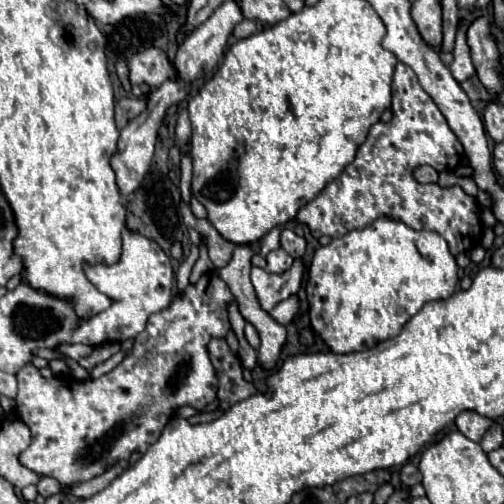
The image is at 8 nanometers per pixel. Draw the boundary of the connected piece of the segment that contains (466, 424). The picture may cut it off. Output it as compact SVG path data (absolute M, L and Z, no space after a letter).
M464 410L456 416L454 420L456 428L466 436L470 438L472 442L480 442L482 436L486 434L486 430L492 426L492 420L490 418L484 418L472 410Z

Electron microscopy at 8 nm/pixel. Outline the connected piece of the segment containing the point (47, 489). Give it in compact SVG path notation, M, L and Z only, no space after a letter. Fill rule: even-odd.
M42 478L40 482L38 482L38 492L42 494L42 496L52 496L52 494L56 494L58 492L58 480L56 478Z

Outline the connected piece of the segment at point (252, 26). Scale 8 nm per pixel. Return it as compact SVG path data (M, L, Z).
M244 18L244 20L234 28L232 34L240 40L240 38L248 38L248 36L252 36L256 30L258 30L258 24L256 24L254 20L246 20L246 18Z

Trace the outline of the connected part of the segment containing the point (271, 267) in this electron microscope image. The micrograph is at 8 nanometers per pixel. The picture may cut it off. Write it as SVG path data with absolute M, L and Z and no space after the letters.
M278 248L266 256L266 268L264 270L278 274L278 272L288 270L288 266L292 266L292 256L286 254L282 248Z

